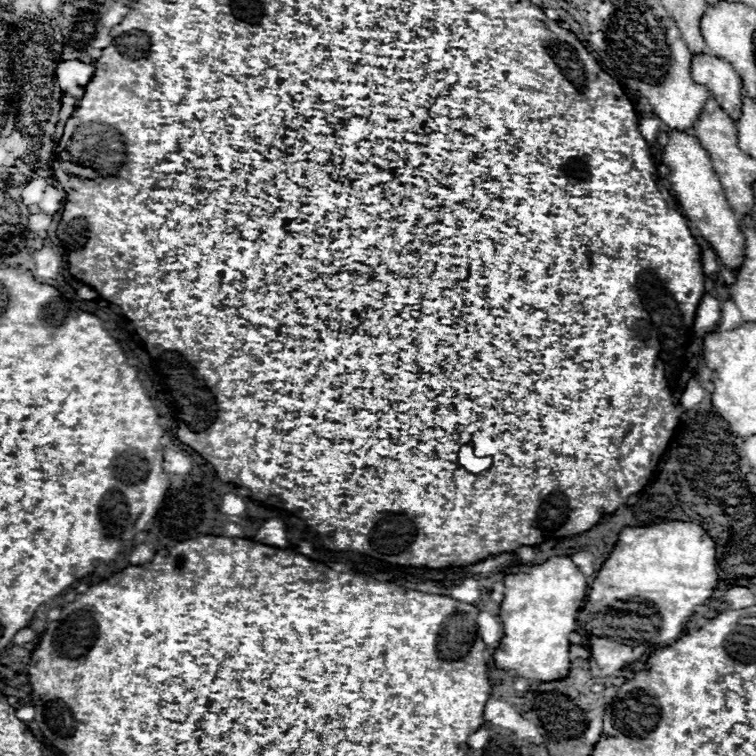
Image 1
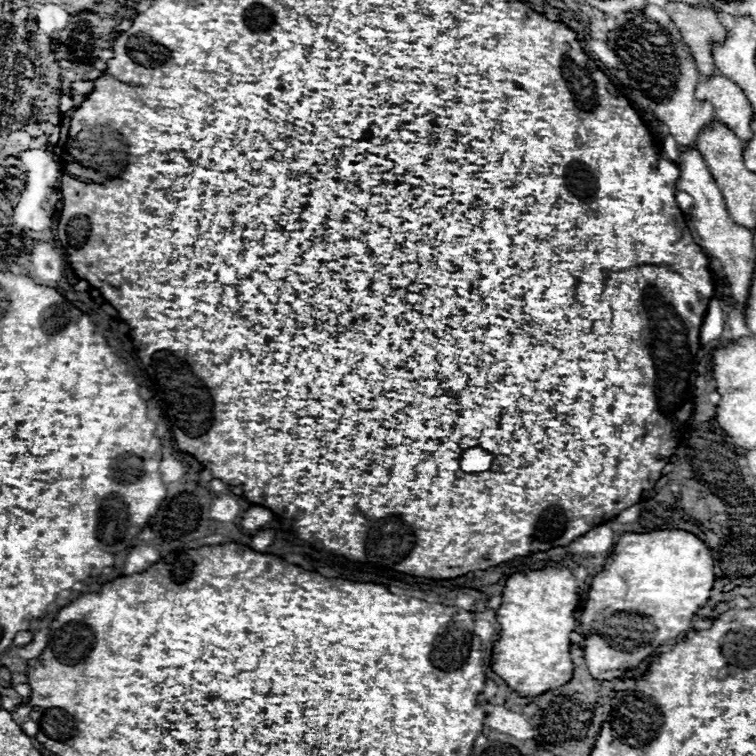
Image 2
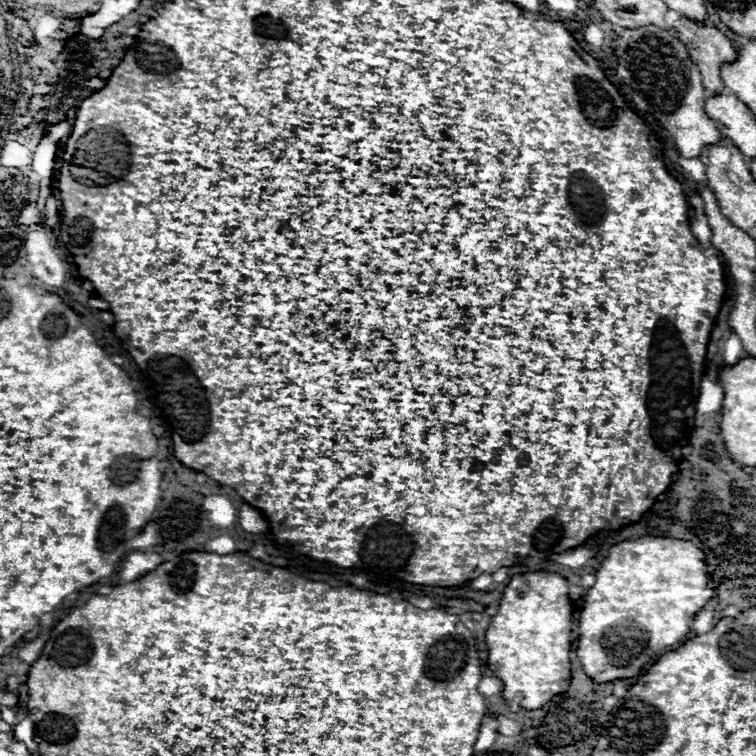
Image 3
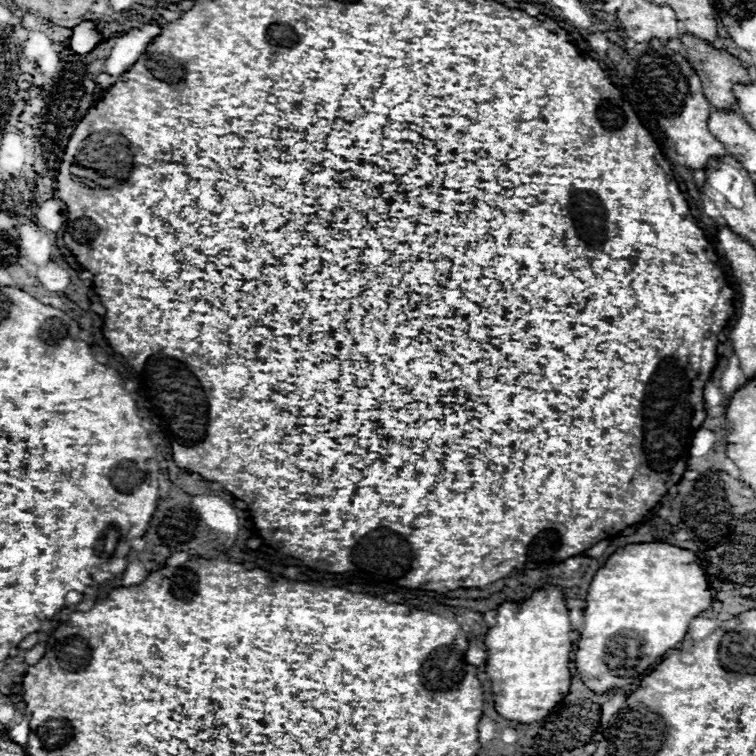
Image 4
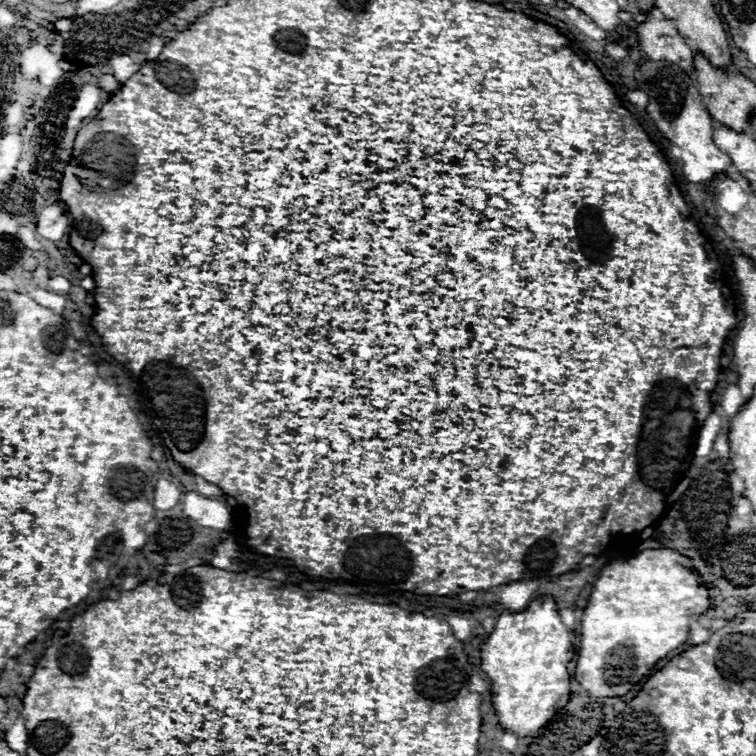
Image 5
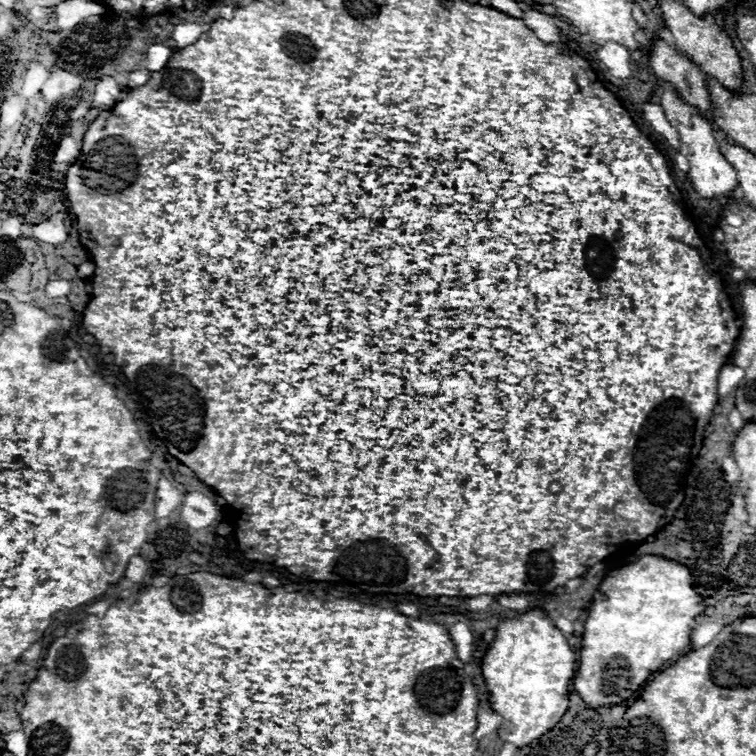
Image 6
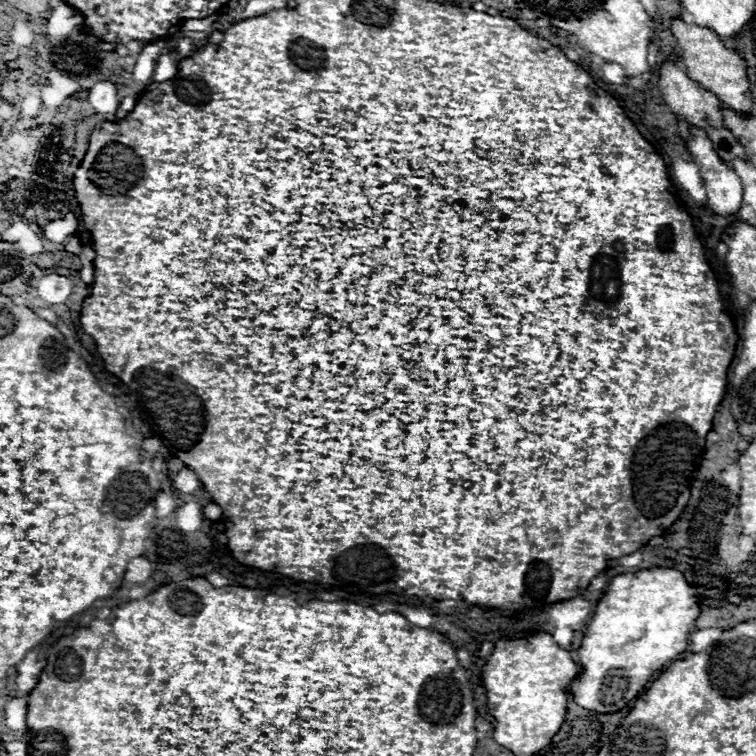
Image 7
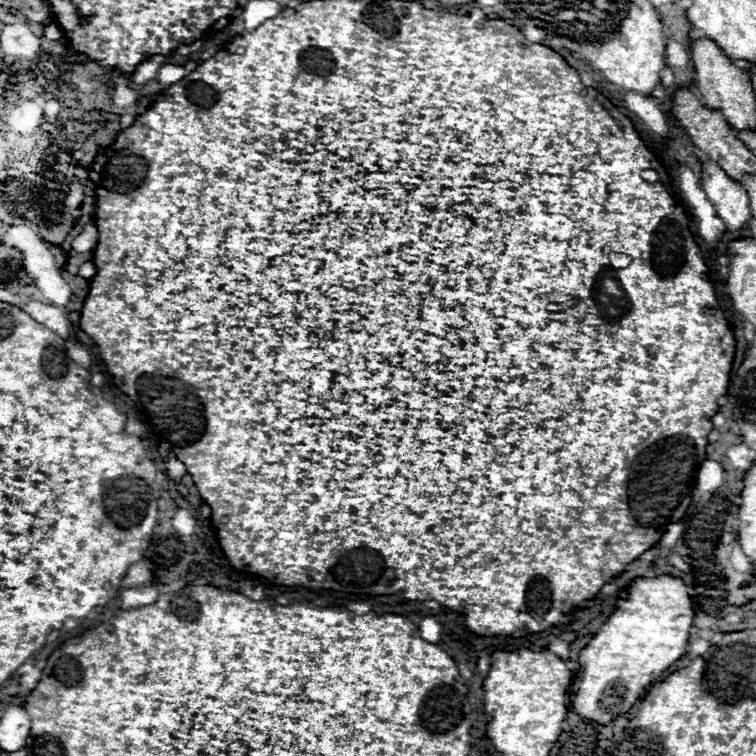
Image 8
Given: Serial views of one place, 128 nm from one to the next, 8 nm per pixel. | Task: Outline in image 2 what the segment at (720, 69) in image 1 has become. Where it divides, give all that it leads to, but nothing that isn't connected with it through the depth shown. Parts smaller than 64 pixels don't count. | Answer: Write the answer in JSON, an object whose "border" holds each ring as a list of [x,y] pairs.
{"border":[[[716,72],[710,78],[698,82],[696,96],[700,100],[710,100],[716,120],[734,130],[740,140],[746,142],[748,138],[752,138],[750,120],[754,118],[754,112],[746,94],[736,82]]]}

